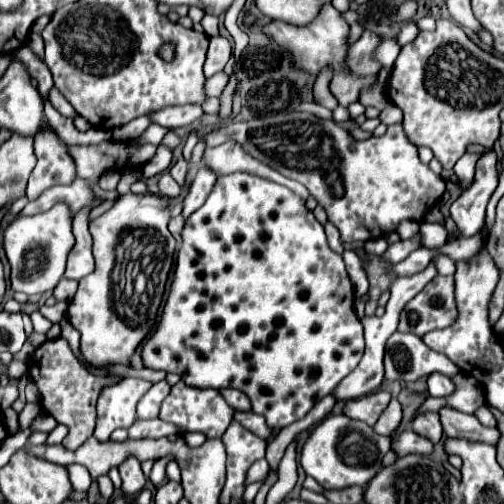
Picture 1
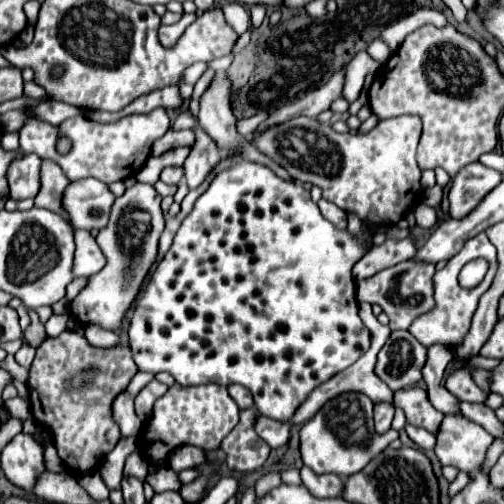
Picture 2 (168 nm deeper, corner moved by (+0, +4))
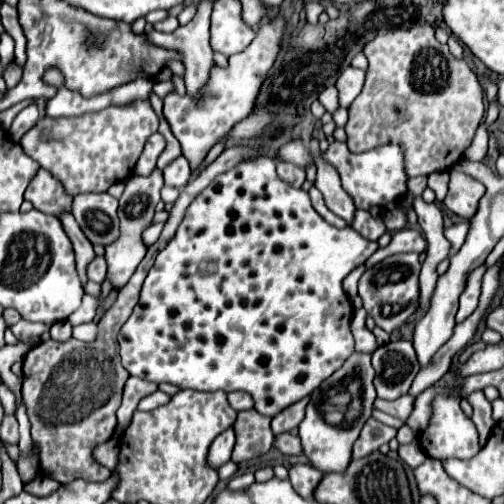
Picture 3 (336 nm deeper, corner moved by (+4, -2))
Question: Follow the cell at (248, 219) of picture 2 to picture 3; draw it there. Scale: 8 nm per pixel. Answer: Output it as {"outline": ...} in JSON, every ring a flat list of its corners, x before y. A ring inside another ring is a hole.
{"outline":[[260,156,252,162,242,162,236,168,216,176,210,182,210,186,202,190,198,198,194,198,176,234,170,238,166,248,158,252,154,266,150,268,144,280,140,302,136,304,132,316,128,318,128,322,122,326,118,334,122,366,130,372,130,376,138,376,142,380,156,382,156,384,170,382,170,384,176,384,180,388,190,388,190,390,224,390,224,392,244,390,254,398,254,408,260,410,260,414,272,418,280,410,308,396,316,386,320,386,320,382,324,382,324,378,332,376,332,372,336,372,344,364,344,358,348,358,348,354,352,354,354,338,352,338,352,332,348,330,348,322,352,318,352,304,346,292,342,290,342,280,358,264,364,264,376,250,378,250,376,242,362,238,350,226,340,230,324,222,320,214,312,208,306,190,292,188,290,184,278,178,276,162,272,158]]}

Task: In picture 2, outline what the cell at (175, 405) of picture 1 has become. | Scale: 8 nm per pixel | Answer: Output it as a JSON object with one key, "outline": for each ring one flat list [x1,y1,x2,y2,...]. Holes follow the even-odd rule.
{"outline":[[174,384,168,392,154,402,152,418,146,424,144,436,140,434,140,444,144,454,148,454,148,462,158,464,158,472,148,476,146,480,152,484,154,492,180,490,178,472,168,466,168,452,172,448,192,444,204,450,214,450,226,438,226,434,238,424,238,406,228,396,226,386,220,384,204,384,204,386,182,386]]}

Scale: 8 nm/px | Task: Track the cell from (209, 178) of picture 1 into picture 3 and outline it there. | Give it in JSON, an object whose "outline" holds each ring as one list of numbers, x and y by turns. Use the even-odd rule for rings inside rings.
{"outline":[[276,16,270,22,262,24,252,44,244,52,230,56,226,68,212,66,210,76,206,84,198,90,198,94,194,96,188,94,180,96,178,92,166,94,164,116,172,128,172,134,180,142,182,154,190,160,192,170,204,160,206,152,224,136,224,130,228,130,232,122,238,122,240,118,244,118,244,114,252,112,256,98,260,94,260,86,266,80,268,70,272,68,280,52,284,28,286,28,286,20,282,16]]}

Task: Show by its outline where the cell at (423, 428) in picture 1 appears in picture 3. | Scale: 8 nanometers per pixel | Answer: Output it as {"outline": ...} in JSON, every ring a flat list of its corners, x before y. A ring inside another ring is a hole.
{"outline":[[404,394,404,396,400,396,400,398,392,400,392,402,390,402,390,400,380,400,380,398,376,398,374,406,376,406,376,410,380,410,380,412,386,412,386,414,390,414,390,416,394,416,394,418,400,418,400,420,406,420,408,414,412,412,412,402,414,402,414,398,408,396,408,394]]}

